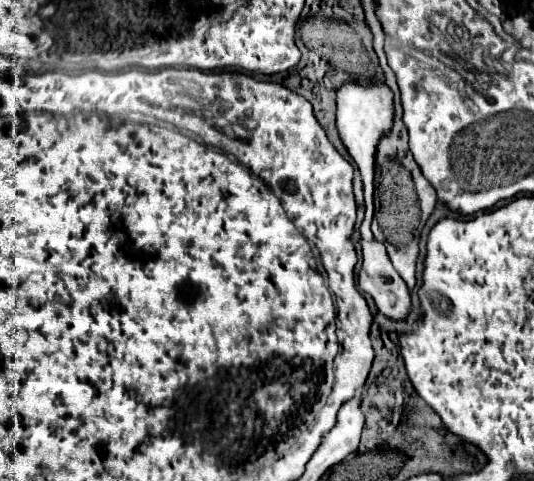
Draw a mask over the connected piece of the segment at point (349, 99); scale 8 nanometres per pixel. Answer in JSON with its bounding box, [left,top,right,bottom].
[337,84,395,240]

